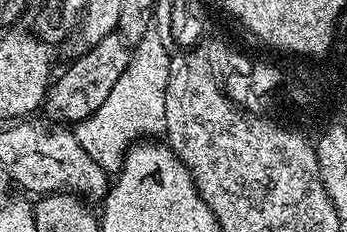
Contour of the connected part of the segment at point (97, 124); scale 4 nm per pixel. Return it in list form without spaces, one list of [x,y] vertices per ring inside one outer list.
[[[152,21],[141,40],[134,43],[130,63],[117,83],[113,84],[108,99],[74,127],[73,133],[78,143],[109,172],[120,169],[124,155],[137,141],[155,138],[165,132],[165,90],[168,87],[171,63],[171,52],[165,44],[166,39]]]

